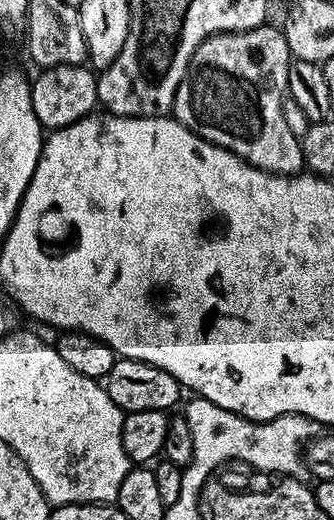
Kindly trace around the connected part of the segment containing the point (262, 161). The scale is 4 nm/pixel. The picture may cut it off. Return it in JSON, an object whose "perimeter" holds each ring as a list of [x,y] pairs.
{"perimeter":[[[264,22],[259,27],[244,32],[218,32],[205,38],[205,42],[197,46],[185,70],[185,78],[181,78],[181,86],[177,86],[174,119],[191,132],[196,132],[202,140],[237,154],[255,168],[275,172],[278,176],[302,173],[305,165],[299,145],[300,137],[291,129],[291,124],[283,113],[292,59],[282,27],[275,25],[274,28],[271,22]]]}

